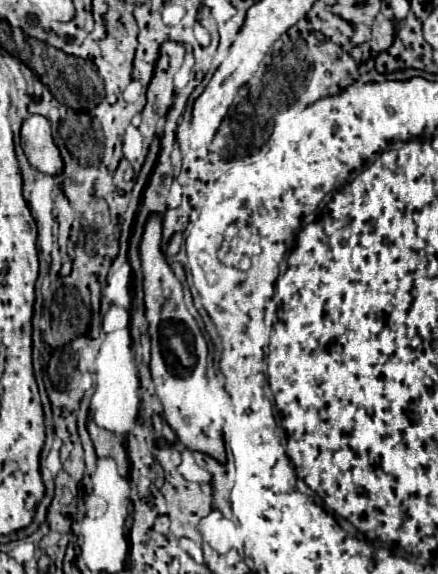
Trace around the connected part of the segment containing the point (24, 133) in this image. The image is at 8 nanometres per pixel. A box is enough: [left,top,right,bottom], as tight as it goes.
[20,115,62,175]

